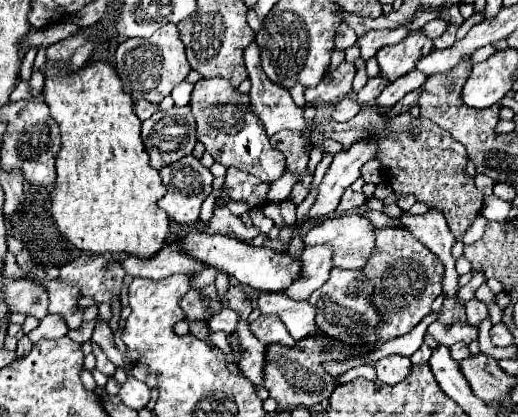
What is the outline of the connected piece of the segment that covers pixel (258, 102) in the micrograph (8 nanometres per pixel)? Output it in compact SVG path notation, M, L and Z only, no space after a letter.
M256 43L246 47L244 61L248 69L248 79L252 83L252 89L248 93L252 101L252 111L262 121L266 133L274 135L282 129L302 131L306 127L302 109L294 105L290 93L284 87L270 83L270 79L264 75L264 71L260 69L260 49Z

